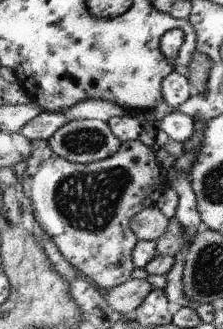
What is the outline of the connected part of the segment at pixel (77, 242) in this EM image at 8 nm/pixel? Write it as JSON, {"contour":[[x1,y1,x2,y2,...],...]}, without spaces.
{"contour":[[34,139,26,164,21,181,22,198,32,204,35,220,61,250,63,257,84,279,104,293,130,279,135,268,133,248,139,241,131,228,131,221,146,207,156,205,166,190,166,173,156,162,154,150,139,140,124,141,112,156,82,164,59,157,47,140]]}

